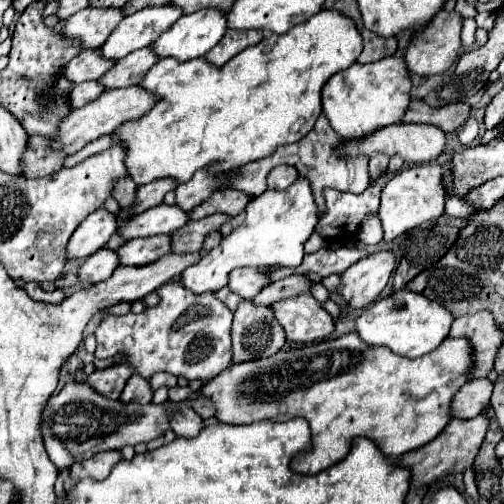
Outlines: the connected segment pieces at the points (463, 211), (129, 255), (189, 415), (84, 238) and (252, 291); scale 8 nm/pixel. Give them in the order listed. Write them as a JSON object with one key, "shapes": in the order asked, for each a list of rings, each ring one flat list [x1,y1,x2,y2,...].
{"shapes":[[[446,197,445,215,448,217,460,217,460,219,466,219,466,217,470,217,472,213,476,213,476,209,470,207,470,205,466,205,466,203,460,201,458,197]],[[152,235,150,239,132,239,118,249,120,265,146,265,170,253,170,235]],[[182,407,172,415,170,427,178,437,196,437,202,431,204,421,192,411,192,407]],[[100,207,74,231,72,239,68,241,68,259,80,259,96,253,108,243,116,229,116,215]],[[238,267,230,273,230,283,228,289,232,293,236,293,240,299,252,299,264,285,268,285,270,281,266,279,264,273,260,273,258,269,250,269,250,267]]]}

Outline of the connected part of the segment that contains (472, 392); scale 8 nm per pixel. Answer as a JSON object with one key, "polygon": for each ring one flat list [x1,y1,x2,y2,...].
{"polygon":[[472,379,456,393,452,401,452,415,460,419,472,419,480,415,490,405,492,389,494,383,490,379]]}

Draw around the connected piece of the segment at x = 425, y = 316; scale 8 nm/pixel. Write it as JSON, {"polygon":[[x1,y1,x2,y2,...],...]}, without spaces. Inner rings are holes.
{"polygon":[[402,289,366,307,362,315,356,319,356,331,370,345,386,345,394,353,414,359,434,351,448,337,452,323,454,317,450,315,450,311,446,311,446,307,432,299,426,299,424,295]]}

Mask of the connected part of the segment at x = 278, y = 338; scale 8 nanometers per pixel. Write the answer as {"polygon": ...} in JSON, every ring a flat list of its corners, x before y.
{"polygon":[[240,301,232,323,232,365,270,357,278,353,284,343,284,329,274,321,270,307]]}

